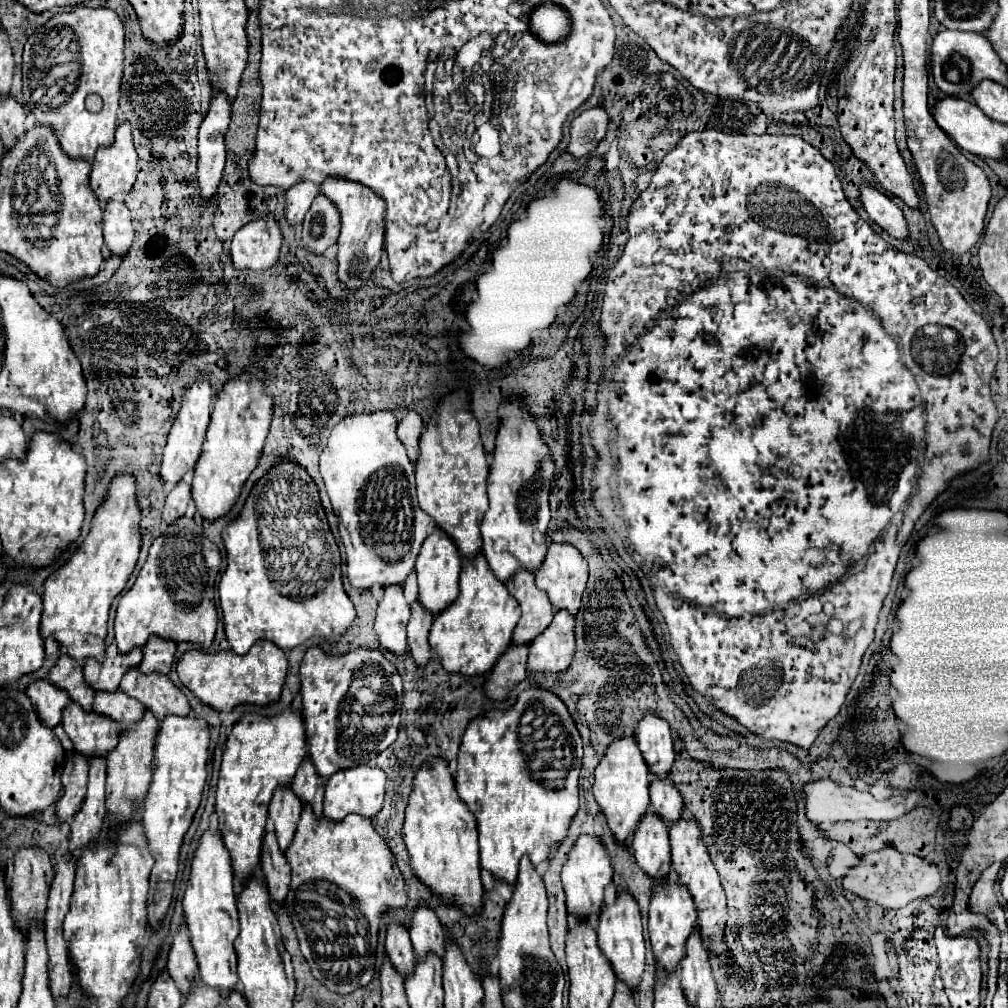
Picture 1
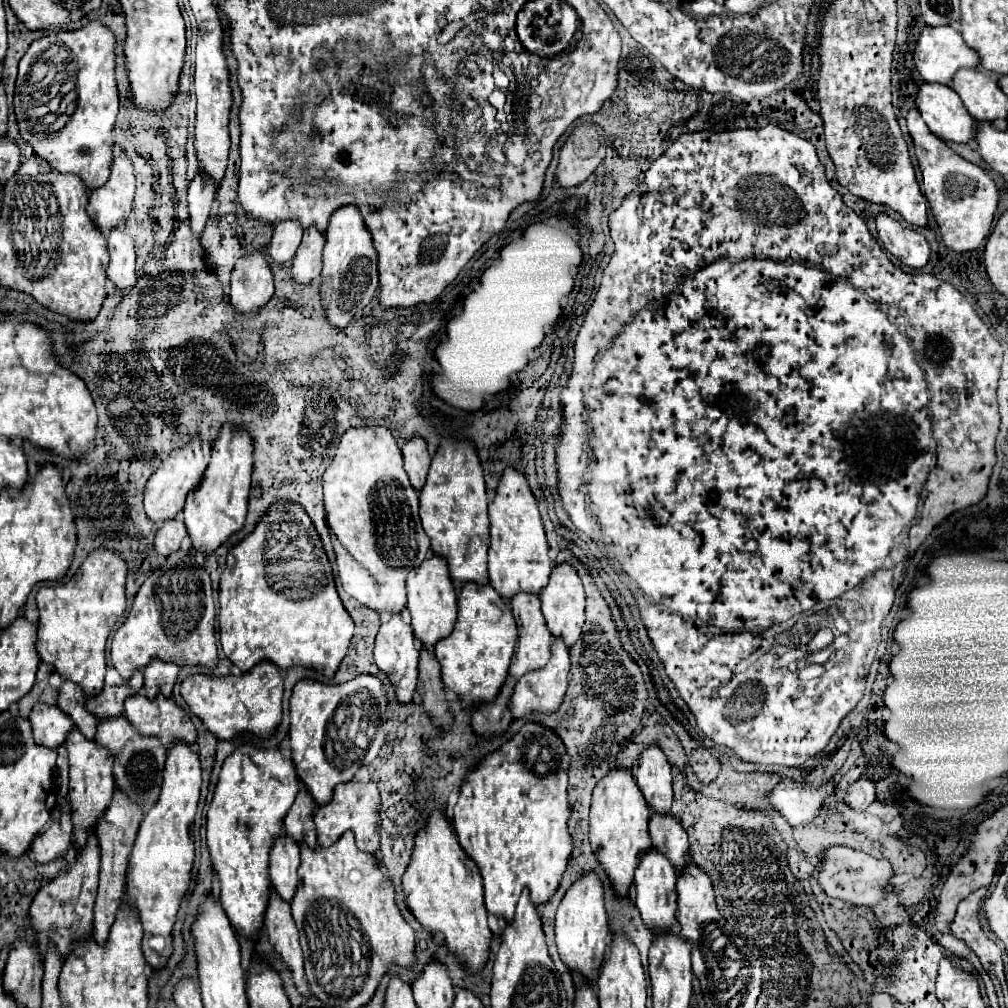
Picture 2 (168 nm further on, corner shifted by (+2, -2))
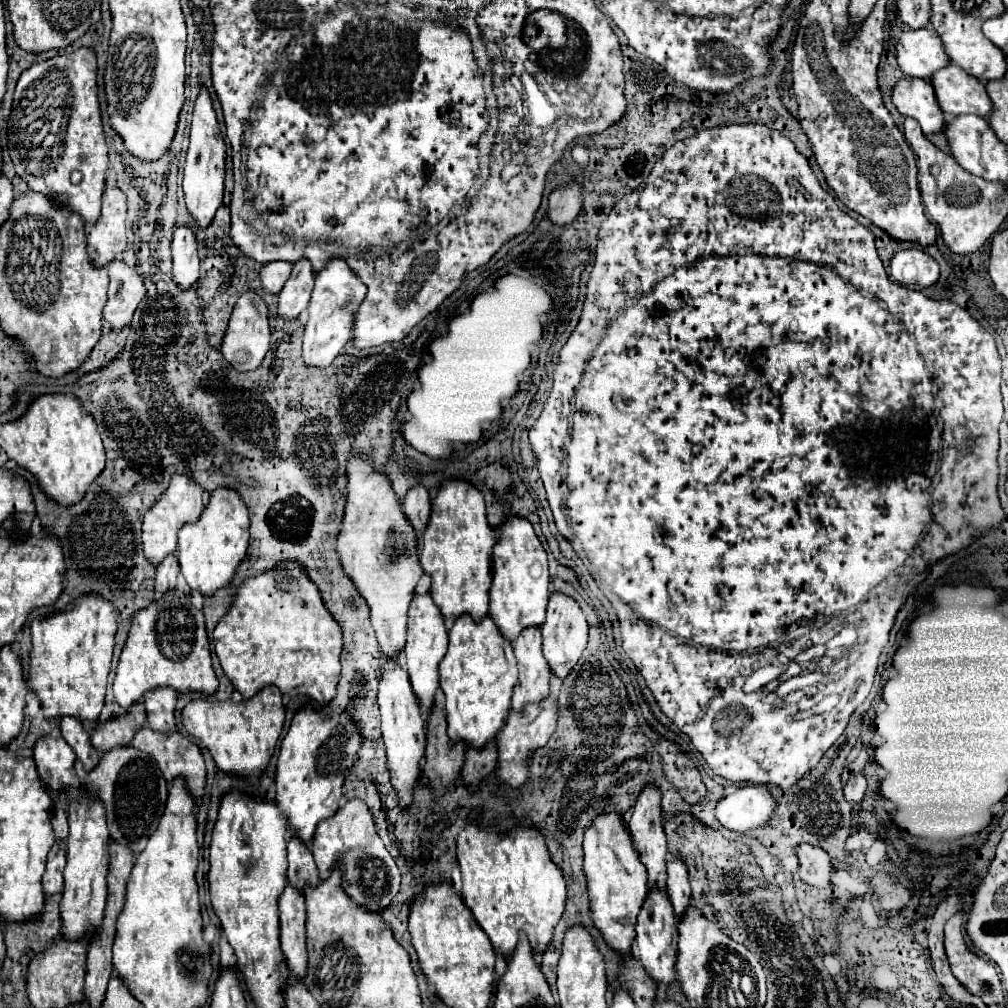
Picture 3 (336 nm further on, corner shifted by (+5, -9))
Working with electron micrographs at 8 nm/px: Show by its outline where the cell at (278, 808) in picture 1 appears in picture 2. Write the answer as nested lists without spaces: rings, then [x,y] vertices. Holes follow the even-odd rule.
[[[285,834],[277,838],[271,848],[271,882],[281,900],[291,904],[293,894],[297,890],[297,868],[299,868],[299,846],[289,840]]]

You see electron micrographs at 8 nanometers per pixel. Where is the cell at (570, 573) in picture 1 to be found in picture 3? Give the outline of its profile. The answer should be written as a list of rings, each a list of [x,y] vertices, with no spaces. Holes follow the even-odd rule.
[[[554,591],[550,595],[548,609],[546,609],[546,621],[542,623],[542,637],[544,637],[544,657],[546,657],[552,673],[558,675],[560,679],[564,679],[570,673],[570,669],[578,663],[578,659],[586,647],[586,641],[588,641],[586,617],[584,617],[580,605],[566,593]]]

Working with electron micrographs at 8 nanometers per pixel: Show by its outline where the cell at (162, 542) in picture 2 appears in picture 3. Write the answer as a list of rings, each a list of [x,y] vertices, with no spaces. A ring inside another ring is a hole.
[[[168,555],[164,557],[158,565],[156,565],[156,591],[164,593],[168,589],[176,587],[176,577],[178,577],[178,559],[176,555]]]

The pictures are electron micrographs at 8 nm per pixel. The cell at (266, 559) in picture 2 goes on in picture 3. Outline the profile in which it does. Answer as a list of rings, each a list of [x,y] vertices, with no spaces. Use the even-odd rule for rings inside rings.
[[[280,561],[278,567],[264,571],[262,575],[246,577],[238,587],[230,609],[214,629],[214,649],[220,665],[232,685],[244,699],[252,697],[266,685],[280,687],[286,695],[308,695],[318,703],[328,703],[340,679],[340,653],[342,653],[342,627],[324,605],[324,599],[302,569],[300,561]]]

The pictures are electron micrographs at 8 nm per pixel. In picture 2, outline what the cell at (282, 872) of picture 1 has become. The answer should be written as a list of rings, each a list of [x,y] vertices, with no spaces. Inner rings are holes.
[[[275,890],[271,892],[271,900],[269,900],[269,906],[265,912],[265,930],[269,934],[271,946],[281,956],[287,970],[291,970],[297,990],[305,998],[311,998],[311,990],[309,990],[305,974],[303,974],[303,954],[301,954],[295,922],[291,918],[291,910],[289,910],[287,902],[283,902]]]

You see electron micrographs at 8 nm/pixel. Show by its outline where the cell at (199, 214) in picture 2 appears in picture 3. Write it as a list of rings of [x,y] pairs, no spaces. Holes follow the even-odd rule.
[[[180,225],[174,231],[172,239],[172,279],[182,287],[190,287],[198,281],[198,269],[200,269],[200,257],[198,257],[198,243],[194,235],[194,227]]]

